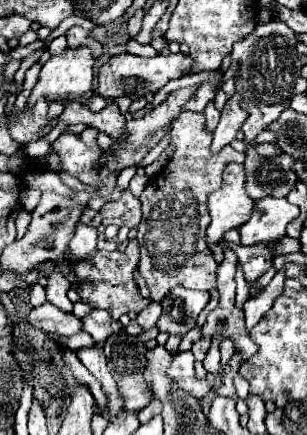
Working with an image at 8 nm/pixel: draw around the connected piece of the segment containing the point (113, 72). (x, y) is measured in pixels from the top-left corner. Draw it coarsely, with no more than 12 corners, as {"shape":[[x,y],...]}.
{"shape":[[116,54],[98,94],[138,100],[190,68],[184,54]]}

